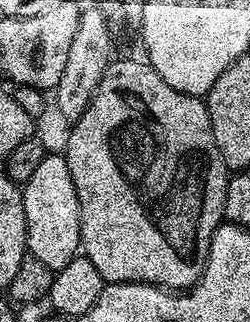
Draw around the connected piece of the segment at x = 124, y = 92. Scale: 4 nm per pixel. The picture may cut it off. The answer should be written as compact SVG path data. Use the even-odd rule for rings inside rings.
M125 58L122 62L117 61L118 60L110 61L109 66L105 69L105 78L99 84L95 96L87 104L87 108L77 117L77 121L72 123L70 130L73 131L70 132L69 139L66 140L65 147L63 147L63 153L67 160L67 168L71 172L71 180L75 184L75 192L79 196L79 208L81 209L81 250L83 251L83 257L87 260L91 260L91 264L95 264L95 268L99 268L99 276L105 279L106 283L146 282L148 286L160 286L170 292L184 292L188 290L190 286L194 286L195 283L200 280L201 273L205 271L205 261L209 258L209 245L213 239L213 234L217 231L217 227L222 225L225 217L225 197L227 196L227 184L231 177L231 171L229 167L225 165L223 156L219 152L219 148L215 145L215 136L211 132L209 107L200 97L192 94L184 94L175 88L171 88L171 84L167 84L167 80L163 80L163 76L159 76L159 72L155 72L148 61L141 60L141 62L136 62L133 58Z

